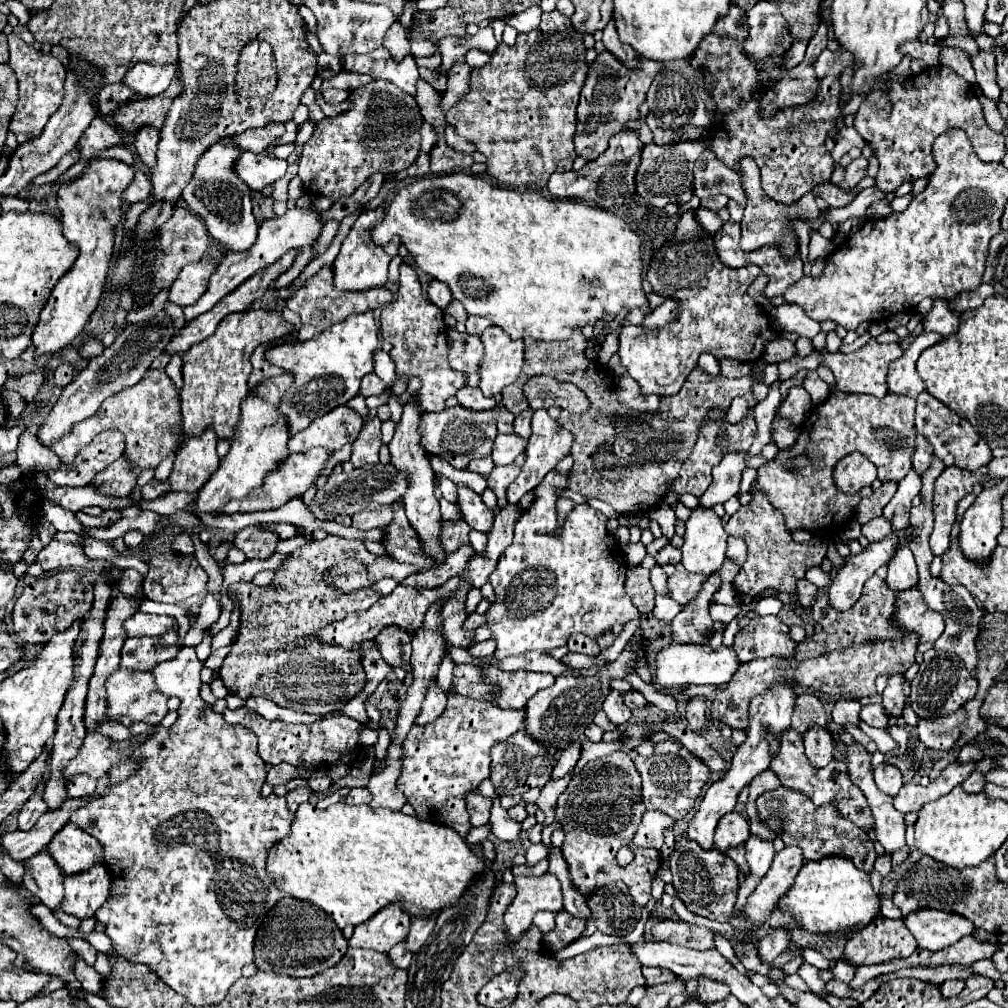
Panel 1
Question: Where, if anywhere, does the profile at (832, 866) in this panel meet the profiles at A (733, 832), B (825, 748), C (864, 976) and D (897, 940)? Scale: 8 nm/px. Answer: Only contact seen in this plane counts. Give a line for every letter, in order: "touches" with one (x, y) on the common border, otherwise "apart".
A: apart
B: apart
C: apart
D: touches (869, 923)

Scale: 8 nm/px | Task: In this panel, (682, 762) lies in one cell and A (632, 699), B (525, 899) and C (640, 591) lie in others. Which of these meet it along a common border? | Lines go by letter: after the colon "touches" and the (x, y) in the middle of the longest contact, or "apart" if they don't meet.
A: apart
B: apart
C: apart

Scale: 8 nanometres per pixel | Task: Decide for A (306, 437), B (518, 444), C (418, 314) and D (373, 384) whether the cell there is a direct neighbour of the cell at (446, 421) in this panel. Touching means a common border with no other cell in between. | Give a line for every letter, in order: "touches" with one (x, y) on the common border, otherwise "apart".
A: apart
B: touches (494, 440)
C: touches (433, 411)
D: apart

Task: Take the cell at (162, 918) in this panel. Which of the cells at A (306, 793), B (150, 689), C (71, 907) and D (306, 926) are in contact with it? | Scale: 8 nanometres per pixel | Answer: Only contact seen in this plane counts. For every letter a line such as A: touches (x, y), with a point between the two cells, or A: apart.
A: touches (287, 806)
B: touches (157, 685)
C: touches (108, 890)
D: touches (261, 925)

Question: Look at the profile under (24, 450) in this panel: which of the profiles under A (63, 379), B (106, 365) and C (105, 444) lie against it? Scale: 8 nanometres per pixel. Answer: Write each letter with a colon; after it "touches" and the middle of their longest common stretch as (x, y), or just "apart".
A: apart
B: touches (40, 441)
C: touches (52, 468)

